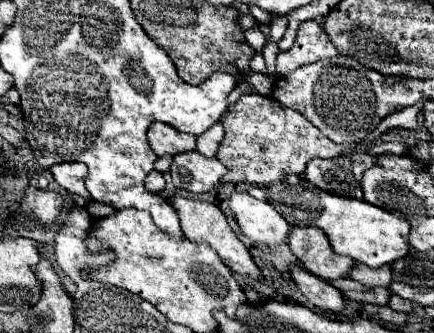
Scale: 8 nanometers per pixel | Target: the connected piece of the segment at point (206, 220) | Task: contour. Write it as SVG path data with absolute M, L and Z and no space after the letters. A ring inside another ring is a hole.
M175 195L171 201L173 209L179 213L179 219L181 219L181 229L185 233L187 239L193 239L195 243L209 243L215 253L219 255L219 259L237 275L245 275L245 277L251 277L255 281L265 281L261 269L257 269L249 249L239 241L239 237L233 233L233 229L229 227L229 221L227 217L223 215L223 211L213 205L213 203L207 203L207 201L195 201L195 199L185 199L185 197L179 197Z

